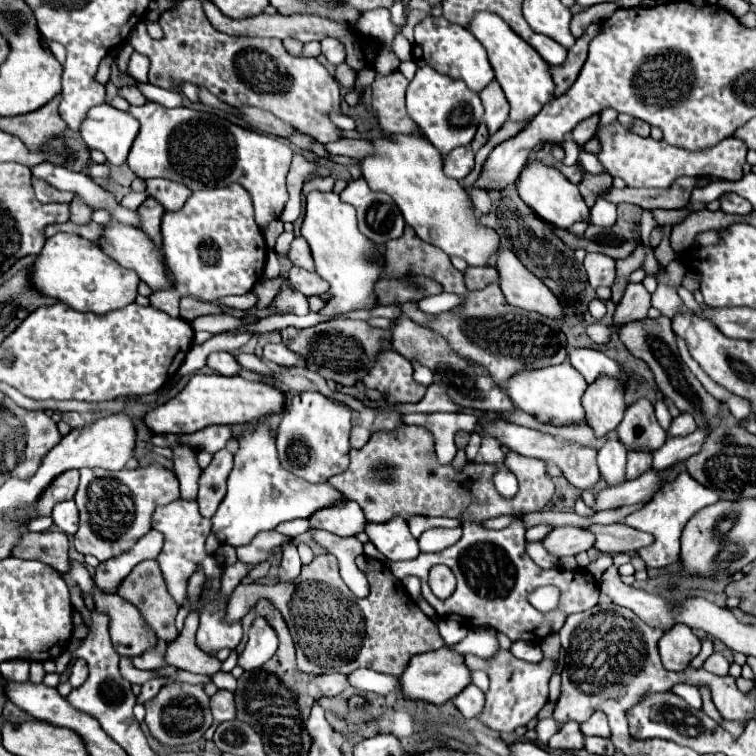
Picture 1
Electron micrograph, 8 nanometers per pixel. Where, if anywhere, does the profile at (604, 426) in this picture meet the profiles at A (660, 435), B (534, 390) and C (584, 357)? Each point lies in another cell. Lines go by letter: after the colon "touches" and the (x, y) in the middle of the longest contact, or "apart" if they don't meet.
A: touches (622, 419)
B: touches (582, 404)
C: touches (607, 376)

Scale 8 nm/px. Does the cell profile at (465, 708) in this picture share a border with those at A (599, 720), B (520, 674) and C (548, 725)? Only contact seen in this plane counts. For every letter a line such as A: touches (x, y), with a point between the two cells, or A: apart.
A: apart
B: touches (483, 707)
C: apart

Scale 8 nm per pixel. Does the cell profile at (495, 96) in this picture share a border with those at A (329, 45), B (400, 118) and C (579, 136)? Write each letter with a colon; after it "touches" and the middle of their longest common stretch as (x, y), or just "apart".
A: apart
B: apart
C: apart

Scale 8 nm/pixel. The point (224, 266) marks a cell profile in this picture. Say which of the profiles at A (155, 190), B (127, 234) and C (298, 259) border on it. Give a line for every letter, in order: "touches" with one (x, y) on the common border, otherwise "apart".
A: touches (182, 206)
B: touches (163, 260)
C: apart

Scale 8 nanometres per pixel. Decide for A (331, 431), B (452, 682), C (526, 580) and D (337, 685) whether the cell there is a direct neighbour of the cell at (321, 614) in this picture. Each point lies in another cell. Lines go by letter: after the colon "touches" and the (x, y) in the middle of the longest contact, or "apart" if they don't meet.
A: apart
B: touches (418, 654)
C: touches (392, 573)
D: touches (330, 672)

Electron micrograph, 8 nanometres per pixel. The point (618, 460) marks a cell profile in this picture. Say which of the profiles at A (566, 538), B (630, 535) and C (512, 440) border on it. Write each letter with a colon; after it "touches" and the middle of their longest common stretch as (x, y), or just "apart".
A: apart
B: apart
C: touches (597, 463)

